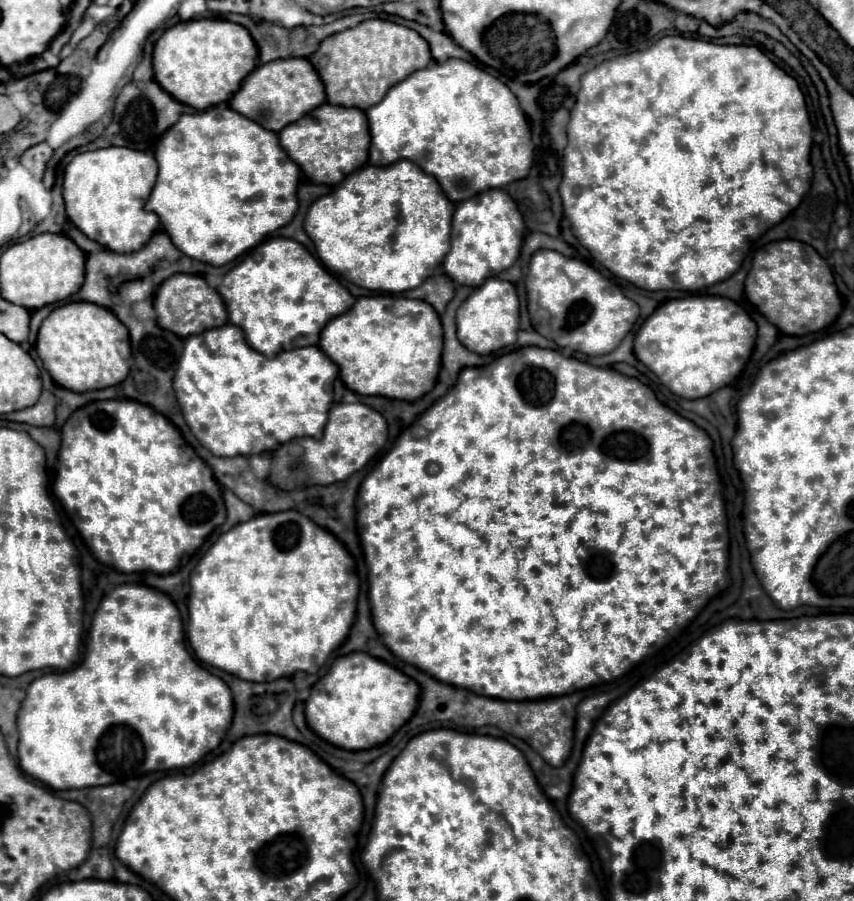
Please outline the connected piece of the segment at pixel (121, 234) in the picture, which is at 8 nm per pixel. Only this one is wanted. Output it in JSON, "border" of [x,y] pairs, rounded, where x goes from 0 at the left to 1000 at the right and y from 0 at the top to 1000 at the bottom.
{"border":[[[125,163],[90,170],[76,188],[74,221],[85,250],[135,281],[163,279],[186,254],[186,241],[170,232],[170,223],[184,201],[184,179],[177,170],[146,163]]]}

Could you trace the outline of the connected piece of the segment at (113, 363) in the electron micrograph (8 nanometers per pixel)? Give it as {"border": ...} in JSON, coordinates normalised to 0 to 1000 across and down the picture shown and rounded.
{"border":[[[81,336],[67,341],[46,363],[43,394],[62,423],[81,434],[102,436],[142,425],[151,414],[151,370],[132,345],[111,336]]]}

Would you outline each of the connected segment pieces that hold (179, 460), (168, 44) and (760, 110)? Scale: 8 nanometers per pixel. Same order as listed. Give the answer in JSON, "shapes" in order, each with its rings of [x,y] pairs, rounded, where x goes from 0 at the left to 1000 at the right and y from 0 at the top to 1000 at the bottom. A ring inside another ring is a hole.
{"shapes":[[[[130,443],[130,445],[111,445],[95,454],[90,454],[74,472],[71,476],[71,501],[69,501],[69,516],[67,516],[67,532],[62,536],[62,547],[71,556],[74,565],[78,567],[81,576],[95,592],[97,600],[107,609],[107,614],[123,627],[135,629],[142,636],[160,636],[160,634],[177,634],[186,638],[198,638],[210,632],[212,623],[221,616],[226,616],[242,594],[256,585],[263,578],[263,560],[259,552],[259,541],[249,529],[249,523],[233,509],[233,505],[226,501],[224,494],[217,492],[212,481],[203,469],[198,469],[189,458],[181,458],[174,450],[167,450],[163,445],[153,443]]],[[[228,21],[212,23],[196,32],[179,54],[179,79],[181,90],[207,112],[228,121],[242,121],[268,112],[278,99],[282,99],[287,85],[301,74],[301,50],[285,28],[263,21]]],[[[797,39],[776,41],[758,57],[744,57],[706,68],[680,85],[676,114],[669,121],[669,134],[664,139],[666,159],[659,170],[659,201],[655,205],[659,236],[666,243],[676,267],[692,281],[699,292],[704,292],[718,305],[734,310],[737,314],[758,323],[819,323],[856,307],[865,299],[875,281],[875,267],[889,263],[900,252],[917,245],[938,225],[950,199],[950,145],[952,141],[945,128],[943,108],[933,90],[924,85],[917,77],[912,77],[891,54],[877,50],[840,50],[833,46],[804,43]]]]}

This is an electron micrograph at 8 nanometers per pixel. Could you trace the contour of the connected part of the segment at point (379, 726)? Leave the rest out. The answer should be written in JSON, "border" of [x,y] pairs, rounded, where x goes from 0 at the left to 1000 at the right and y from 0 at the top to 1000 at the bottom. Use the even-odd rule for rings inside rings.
{"border":[[[409,725],[364,762],[357,796],[362,807],[388,827],[425,834],[451,825],[484,794],[488,776],[491,760],[481,751],[430,725]]]}

